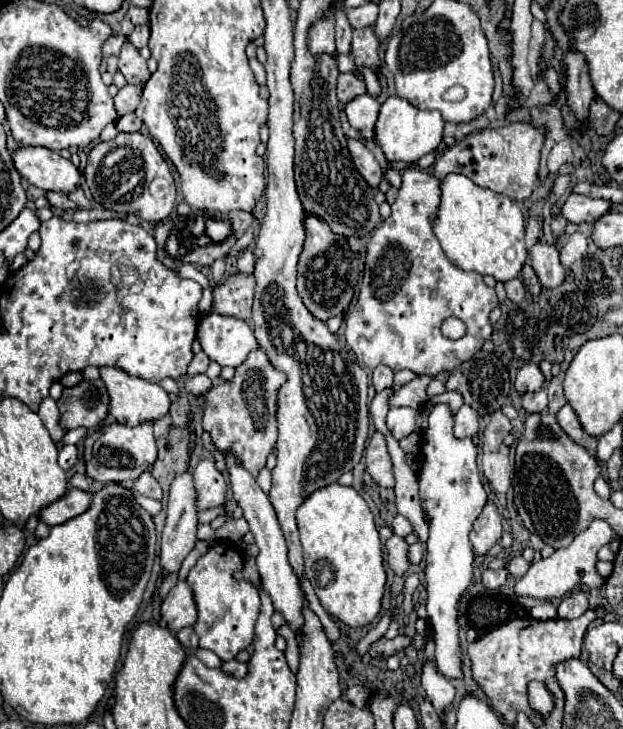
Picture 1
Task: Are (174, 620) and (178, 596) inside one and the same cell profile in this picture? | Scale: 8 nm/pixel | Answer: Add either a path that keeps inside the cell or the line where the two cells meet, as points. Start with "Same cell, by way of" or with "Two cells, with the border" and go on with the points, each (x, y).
Same cell, by way of (179, 621)

